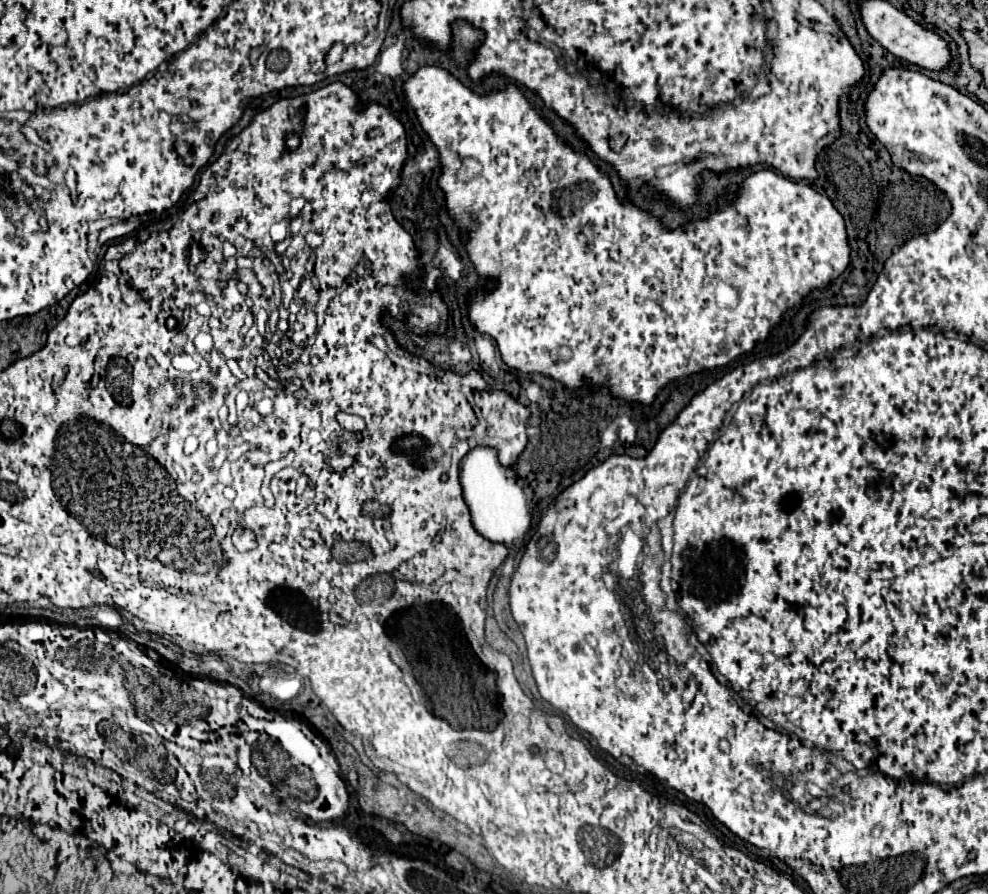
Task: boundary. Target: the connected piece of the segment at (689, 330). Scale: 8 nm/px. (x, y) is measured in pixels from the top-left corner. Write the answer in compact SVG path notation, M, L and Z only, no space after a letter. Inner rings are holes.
M424 66L404 84L404 94L410 106L416 110L416 116L424 132L430 136L430 140L440 152L442 176L438 180L438 186L446 194L446 204L450 214L466 230L466 236L468 236L466 250L474 262L476 272L480 274L480 286L484 286L488 278L498 280L498 288L494 292L484 292L484 288L480 288L472 296L472 304L468 308L470 322L480 332L490 334L498 342L502 360L510 368L516 368L522 372L548 374L550 378L560 380L576 394L586 392L590 384L606 384L610 392L618 398L650 404L656 398L656 394L662 390L662 386L666 386L670 380L676 380L680 376L690 376L702 370L712 370L716 366L724 366L732 362L734 356L750 352L758 340L768 338L770 330L780 322L782 314L790 306L798 304L814 288L828 286L832 278L840 276L850 264L850 246L846 240L844 218L834 208L830 198L822 196L820 192L816 192L806 184L792 182L784 176L778 176L774 170L758 170L748 178L744 178L742 186L736 190L738 192L736 198L728 206L722 206L716 210L716 204L714 204L708 216L688 222L688 230L684 226L676 230L666 230L660 224L656 226L656 214L638 208L628 198L618 198L608 174L600 170L586 154L572 150L564 140L560 140L552 124L538 114L538 110L528 102L528 98L516 84L506 84L500 90L478 94L468 86L464 86L448 70L438 66ZM718 282L728 282L738 288L740 304L734 310L716 306L714 288Z

